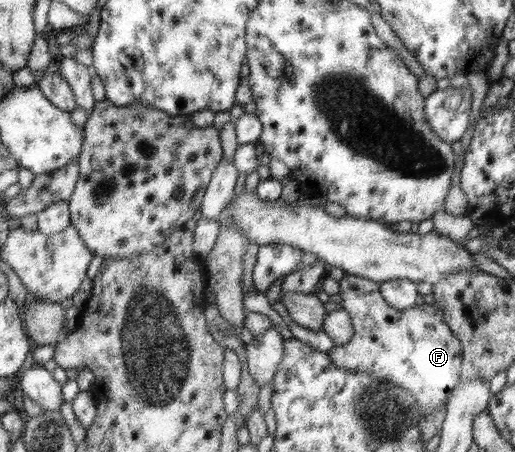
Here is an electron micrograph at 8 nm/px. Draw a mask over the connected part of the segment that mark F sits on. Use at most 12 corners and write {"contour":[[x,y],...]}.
{"contour":[[346,274],[342,369],[408,390],[424,418],[461,381],[462,343],[434,304],[395,310]]}

